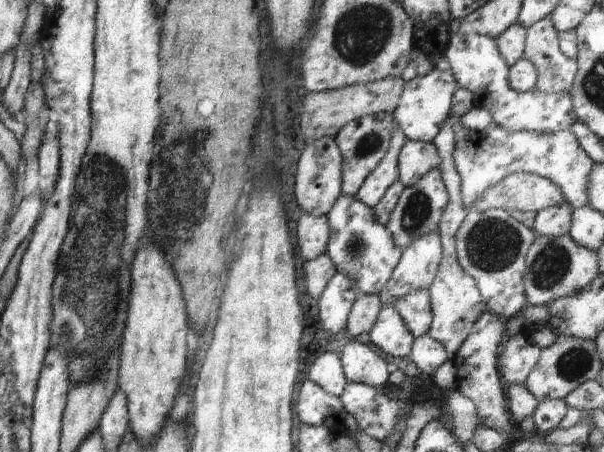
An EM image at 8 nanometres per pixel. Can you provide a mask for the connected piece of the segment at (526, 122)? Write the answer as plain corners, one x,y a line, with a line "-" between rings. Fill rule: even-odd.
455,33
450,37
445,57
458,87
471,91
474,105
485,107
491,113
493,123
504,129
513,132
559,132
569,130
577,120
569,92
547,94
537,89
524,93
514,91
508,81
510,67
503,60
495,38

